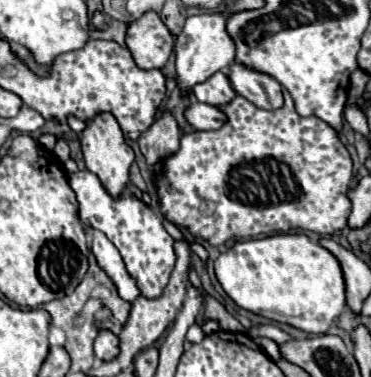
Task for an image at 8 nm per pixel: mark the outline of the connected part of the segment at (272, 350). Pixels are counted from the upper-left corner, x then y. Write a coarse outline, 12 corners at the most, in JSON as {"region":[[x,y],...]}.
{"region":[[263,337],[253,339],[265,355],[273,361],[279,361],[279,347],[271,339]]}

